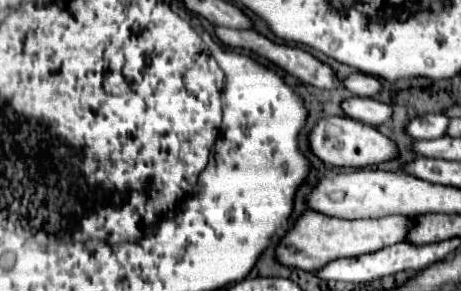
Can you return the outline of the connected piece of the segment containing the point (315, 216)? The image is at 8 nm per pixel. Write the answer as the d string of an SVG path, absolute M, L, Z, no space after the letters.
M308 209L298 217L296 225L284 235L282 243L276 249L276 257L280 263L288 267L298 267L304 271L320 271L334 259L358 257L400 243L412 229L414 229L414 217L406 215L390 215L380 219L340 219Z

